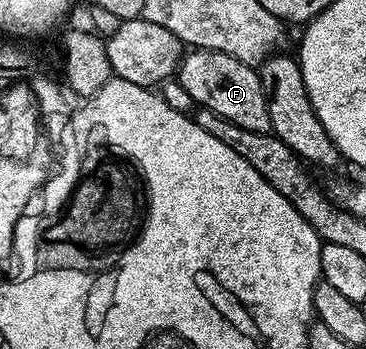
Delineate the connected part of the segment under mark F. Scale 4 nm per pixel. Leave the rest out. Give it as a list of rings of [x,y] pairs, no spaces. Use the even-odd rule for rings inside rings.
[[[200,47],[197,51],[189,50],[180,61],[178,81],[182,89],[190,93],[197,108],[210,109],[218,113],[218,117],[234,125],[242,125],[242,129],[250,129],[250,133],[271,132],[270,109],[266,93],[262,89],[260,72],[253,64],[245,63],[239,54],[211,51],[208,47]]]

